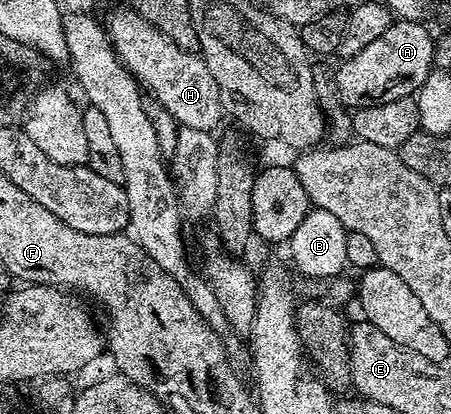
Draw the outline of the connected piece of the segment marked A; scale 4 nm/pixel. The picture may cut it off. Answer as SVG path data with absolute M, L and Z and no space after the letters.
M393 20L392 25L386 27L386 31L382 31L382 35L378 35L378 39L374 39L374 43L362 47L362 51L358 51L358 55L341 60L339 62L341 65L340 67L338 65L335 74L338 93L341 95L343 105L347 106L349 110L355 111L371 105L381 105L394 99L412 97L422 87L428 73L434 68L432 58L434 37L433 34L428 34L426 26L427 24L418 21Z

